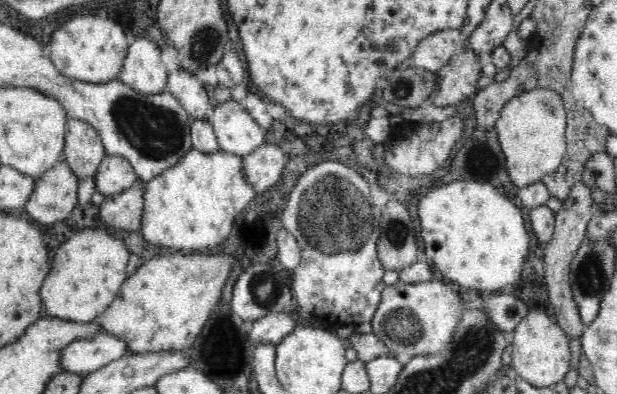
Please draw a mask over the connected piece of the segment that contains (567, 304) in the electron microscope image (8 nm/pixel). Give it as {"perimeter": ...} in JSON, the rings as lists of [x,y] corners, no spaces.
{"perimeter":[[[582,181],[573,185],[567,198],[562,201],[559,211],[554,213],[554,233],[544,250],[545,284],[550,303],[555,308],[554,320],[561,325],[561,329],[565,331],[569,338],[574,337],[579,340],[586,325],[581,321],[577,303],[573,298],[570,285],[570,266],[573,255],[578,251],[581,241],[587,236],[587,225],[596,212],[594,207],[591,189]]]}

